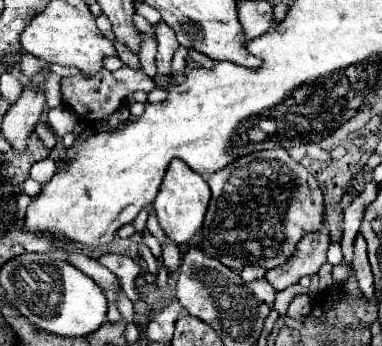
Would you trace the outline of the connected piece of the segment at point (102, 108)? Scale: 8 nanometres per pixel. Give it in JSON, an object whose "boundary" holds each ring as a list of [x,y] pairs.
{"boundary":[[[123,65],[119,71],[113,71],[113,73],[107,69],[101,69],[93,79],[81,79],[81,75],[61,79],[63,103],[69,105],[83,121],[101,121],[107,115],[111,115],[113,111],[117,111],[129,93],[135,93],[135,91],[149,93],[151,89],[155,89],[153,79],[149,79],[143,71],[129,69],[127,65]]]}

